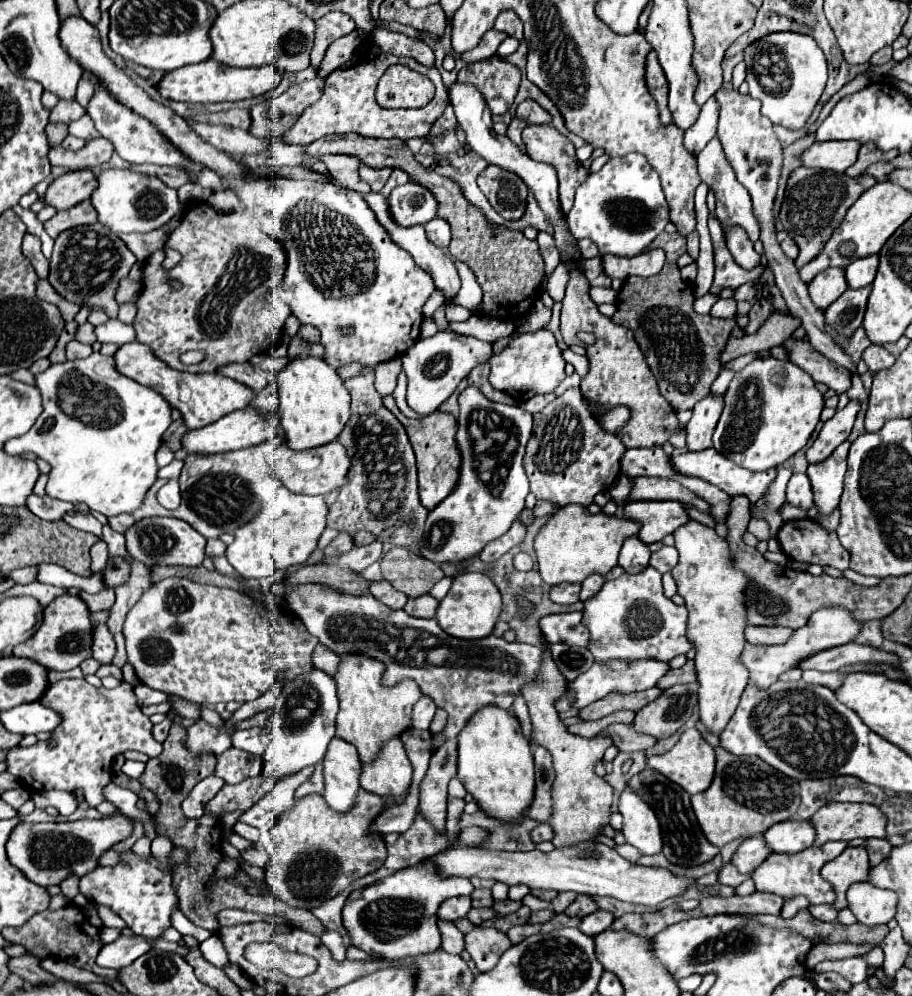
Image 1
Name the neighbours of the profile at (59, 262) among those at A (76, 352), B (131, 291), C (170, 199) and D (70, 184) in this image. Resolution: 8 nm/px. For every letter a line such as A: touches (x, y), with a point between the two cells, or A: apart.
A: apart
B: touches (116, 290)
C: touches (108, 228)
D: apart

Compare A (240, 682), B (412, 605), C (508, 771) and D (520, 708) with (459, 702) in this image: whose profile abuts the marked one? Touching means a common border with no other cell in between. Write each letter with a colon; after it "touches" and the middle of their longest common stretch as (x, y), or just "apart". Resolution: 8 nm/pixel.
A: touches (302, 623)
B: touches (416, 616)
C: touches (478, 710)
D: touches (512, 699)

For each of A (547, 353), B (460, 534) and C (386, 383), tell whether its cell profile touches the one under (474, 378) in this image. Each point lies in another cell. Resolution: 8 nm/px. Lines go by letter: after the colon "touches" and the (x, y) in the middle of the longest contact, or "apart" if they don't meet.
A: touches (499, 388)
B: touches (490, 399)
C: apart

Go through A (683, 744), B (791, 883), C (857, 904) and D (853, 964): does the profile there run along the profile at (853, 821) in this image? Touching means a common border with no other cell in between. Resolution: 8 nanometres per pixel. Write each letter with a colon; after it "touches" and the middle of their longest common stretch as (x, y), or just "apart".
A: apart
B: touches (830, 841)
C: apart
D: apart

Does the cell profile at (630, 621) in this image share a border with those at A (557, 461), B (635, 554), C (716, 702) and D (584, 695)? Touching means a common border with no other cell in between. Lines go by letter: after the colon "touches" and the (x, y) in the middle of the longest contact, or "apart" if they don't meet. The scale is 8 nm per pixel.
A: apart
B: touches (637, 572)
C: touches (687, 625)
D: touches (631, 661)

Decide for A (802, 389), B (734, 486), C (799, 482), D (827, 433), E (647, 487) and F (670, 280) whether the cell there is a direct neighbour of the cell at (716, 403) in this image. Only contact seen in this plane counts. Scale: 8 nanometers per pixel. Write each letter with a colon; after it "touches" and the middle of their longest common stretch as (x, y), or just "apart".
A: touches (718, 420)
B: touches (699, 450)
C: apart
D: apart
E: apart
F: touches (700, 399)

